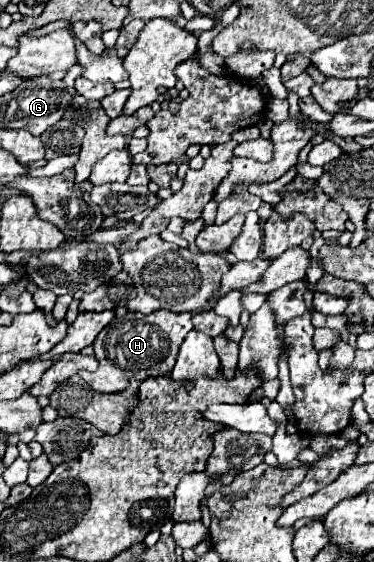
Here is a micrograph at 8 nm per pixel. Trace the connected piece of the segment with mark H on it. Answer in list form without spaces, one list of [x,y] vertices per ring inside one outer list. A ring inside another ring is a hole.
[[[129,311],[125,317],[115,317],[95,339],[93,349],[99,361],[97,371],[79,371],[85,383],[97,393],[119,393],[129,385],[129,379],[147,379],[171,375],[179,347],[187,333],[193,329],[195,313],[153,311],[151,315]],[[169,339],[169,343],[167,343]]]

